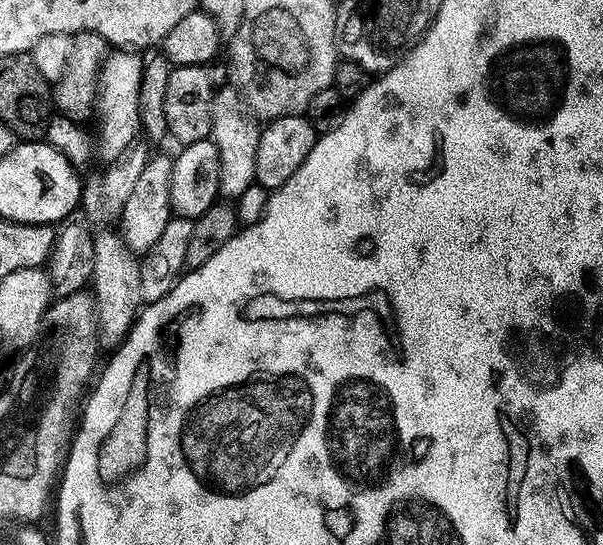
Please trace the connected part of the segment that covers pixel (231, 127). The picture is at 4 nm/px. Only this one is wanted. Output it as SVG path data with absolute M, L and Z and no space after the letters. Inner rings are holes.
M215 89L212 94L212 120L209 141L218 153L218 192L223 199L235 200L246 188L254 184L256 172L256 144L260 133L255 115L248 109L243 91Z

